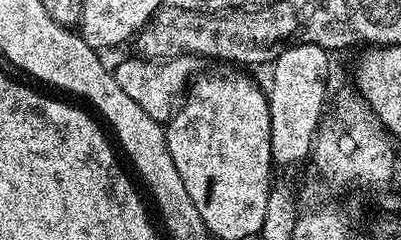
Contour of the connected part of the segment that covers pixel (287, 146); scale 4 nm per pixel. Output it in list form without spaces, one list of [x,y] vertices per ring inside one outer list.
[[[320,45],[288,46],[272,63],[272,80],[268,83],[268,103],[271,110],[271,152],[280,167],[306,159],[313,151],[320,119],[328,102],[329,51]]]

